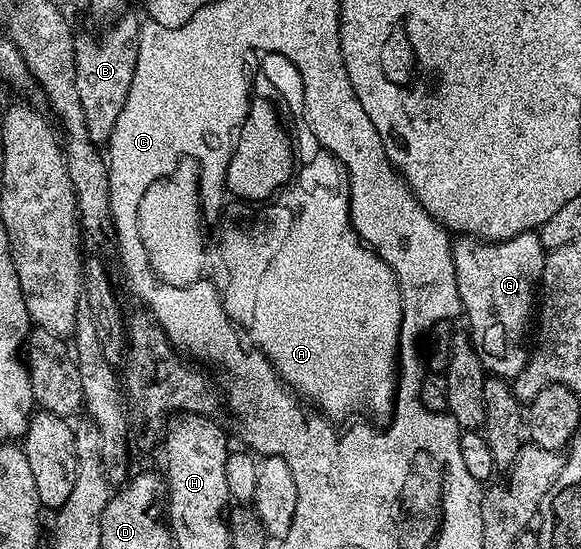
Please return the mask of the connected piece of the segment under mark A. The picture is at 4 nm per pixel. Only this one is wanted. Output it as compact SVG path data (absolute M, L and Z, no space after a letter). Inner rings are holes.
M314 159L310 167L302 171L302 183L296 184L292 193L280 197L278 207L270 211L268 218L258 219L258 223L248 229L220 231L220 241L220 257L230 263L230 284L226 286L230 295L226 295L226 307L230 307L230 315L234 315L238 323L246 323L246 327L250 327L250 335L254 335L254 339L258 339L258 343L262 343L262 347L270 351L270 359L274 359L276 373L283 383L307 404L315 403L319 407L315 408L331 421L346 419L349 415L360 414L361 411L367 411L370 415L389 416L394 409L398 377L398 338L402 320L400 285L390 266L374 251L364 249L358 235L350 235L350 227L346 227L346 175L342 175L342 167L338 167L334 159Z

